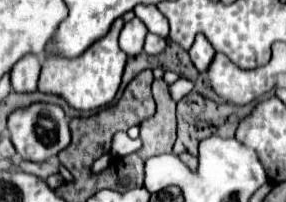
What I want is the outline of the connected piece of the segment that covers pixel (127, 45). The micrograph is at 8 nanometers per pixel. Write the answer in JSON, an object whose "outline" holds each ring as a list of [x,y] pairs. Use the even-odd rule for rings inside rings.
{"outline":[[[134,18],[130,22],[124,24],[122,32],[120,32],[120,48],[128,54],[128,56],[136,56],[142,52],[144,46],[144,38],[148,34],[148,28],[142,20]]]}

